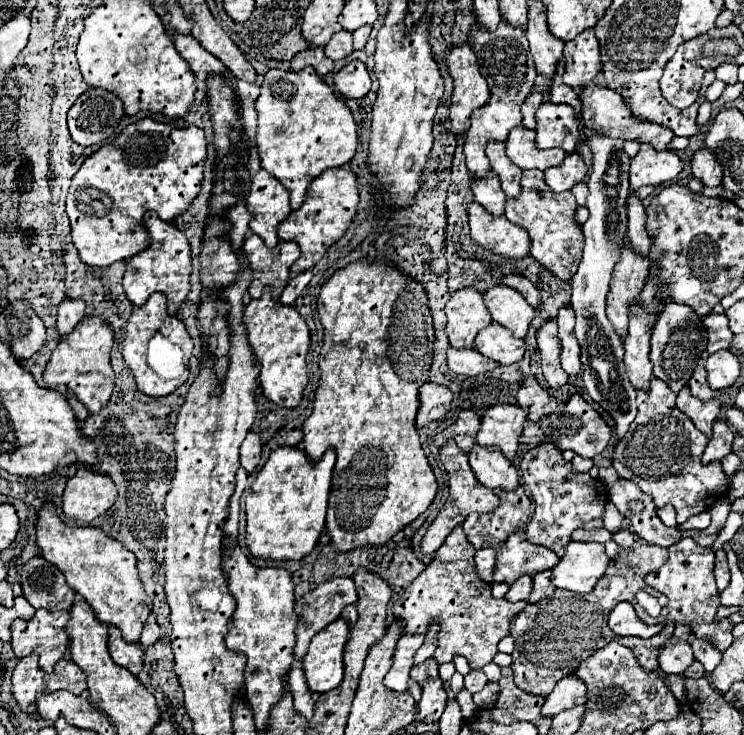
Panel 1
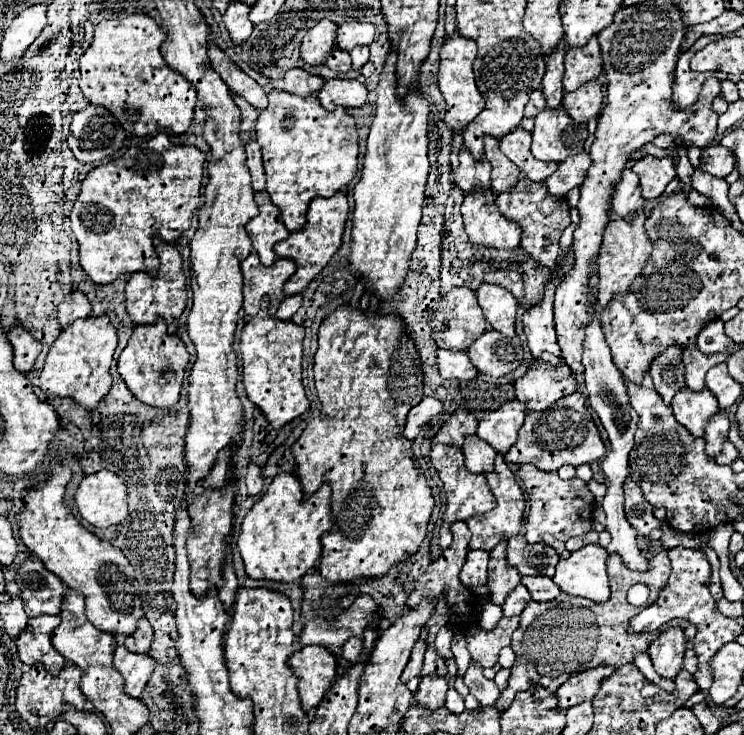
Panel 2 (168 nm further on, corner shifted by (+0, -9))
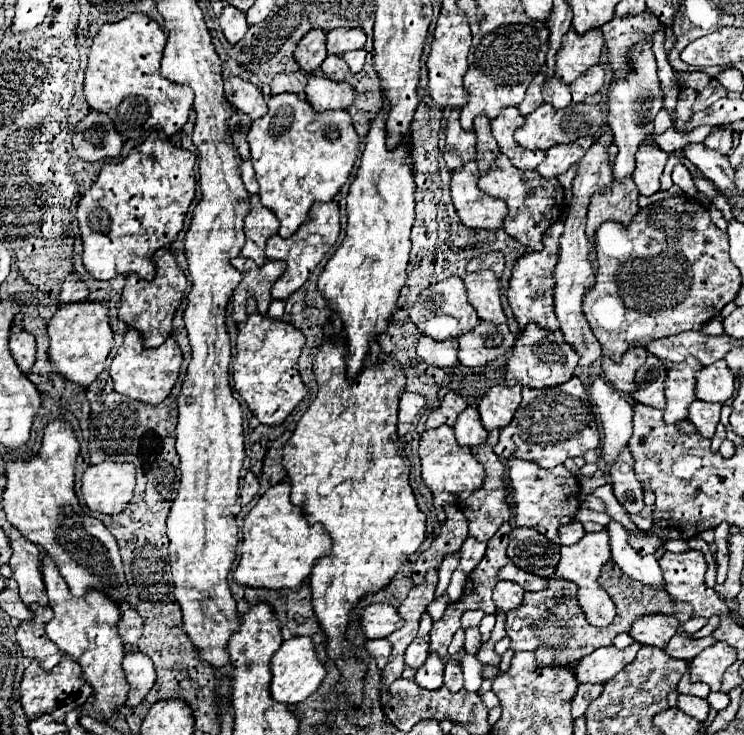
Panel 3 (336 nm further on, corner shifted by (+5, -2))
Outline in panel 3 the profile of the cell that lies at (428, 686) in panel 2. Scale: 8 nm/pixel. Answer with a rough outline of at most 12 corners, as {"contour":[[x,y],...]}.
{"contour":[[428,654],[414,680],[426,690],[444,684],[442,658]]}

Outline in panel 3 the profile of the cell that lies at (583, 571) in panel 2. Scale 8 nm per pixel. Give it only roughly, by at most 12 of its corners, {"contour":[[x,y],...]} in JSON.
{"contour":[[606,528],[560,548],[558,578],[578,586],[592,626],[608,626],[616,606],[598,588],[610,560]]}

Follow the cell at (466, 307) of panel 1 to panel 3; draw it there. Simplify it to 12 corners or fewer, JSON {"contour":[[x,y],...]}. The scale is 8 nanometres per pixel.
{"contour":[[462,278],[422,290],[410,320],[434,340],[480,322]]}

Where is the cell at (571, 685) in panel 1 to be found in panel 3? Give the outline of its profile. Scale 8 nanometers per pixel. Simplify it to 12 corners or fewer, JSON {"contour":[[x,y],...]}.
{"contour":[[642,644],[598,648],[576,664],[576,678],[608,682],[630,664]]}

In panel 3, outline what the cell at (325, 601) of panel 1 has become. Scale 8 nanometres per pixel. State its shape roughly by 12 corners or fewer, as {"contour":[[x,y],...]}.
{"contour":[[390,604],[368,606],[360,624],[366,638],[386,638],[404,618]]}

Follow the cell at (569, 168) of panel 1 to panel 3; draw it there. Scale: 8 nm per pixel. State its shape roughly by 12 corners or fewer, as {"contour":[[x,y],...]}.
{"contour":[[592,136],[550,148],[536,170],[544,178],[564,174],[586,154]]}

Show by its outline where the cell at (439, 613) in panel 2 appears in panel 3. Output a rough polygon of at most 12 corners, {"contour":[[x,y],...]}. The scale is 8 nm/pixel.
{"contour":[[458,552],[448,554],[438,568],[436,596],[446,592],[452,572],[458,568]]}

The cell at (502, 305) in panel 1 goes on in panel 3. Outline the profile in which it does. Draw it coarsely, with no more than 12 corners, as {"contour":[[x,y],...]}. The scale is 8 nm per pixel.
{"contour":[[490,270],[464,278],[480,320],[504,324],[500,282]]}

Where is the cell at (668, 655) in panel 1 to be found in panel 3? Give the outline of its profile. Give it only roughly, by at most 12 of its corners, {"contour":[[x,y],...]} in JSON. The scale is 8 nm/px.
{"contour":[[646,614],[628,634],[662,648],[680,622],[668,614]]}

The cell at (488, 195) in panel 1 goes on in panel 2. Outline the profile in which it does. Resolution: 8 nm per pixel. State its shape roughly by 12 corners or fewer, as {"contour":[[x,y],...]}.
{"contour":[[463,147],[455,181],[463,193],[491,191],[491,165]]}

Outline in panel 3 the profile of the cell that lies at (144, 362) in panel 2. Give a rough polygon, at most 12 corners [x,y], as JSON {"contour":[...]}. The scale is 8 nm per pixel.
{"contour":[[130,328],[112,358],[118,394],[160,404],[182,352],[172,336],[156,350]]}

